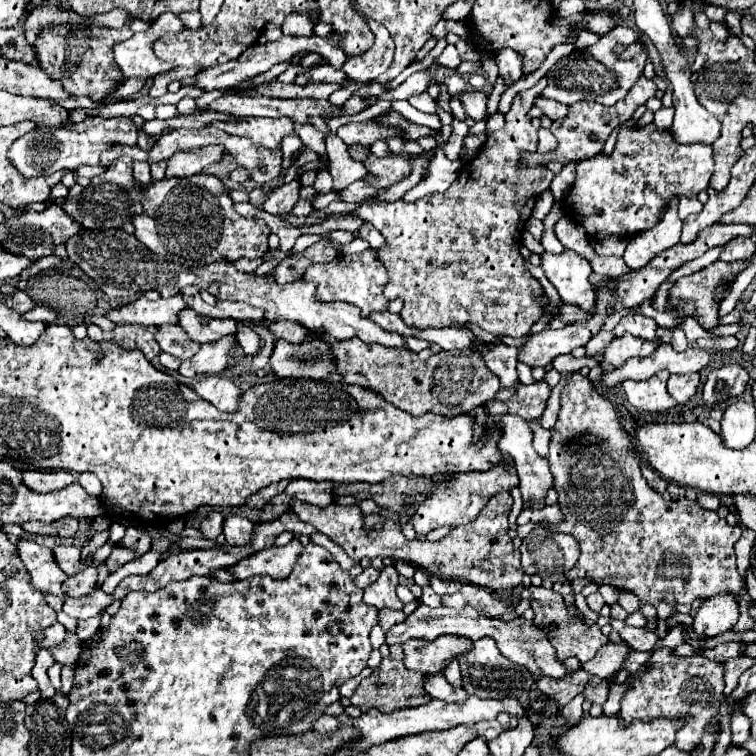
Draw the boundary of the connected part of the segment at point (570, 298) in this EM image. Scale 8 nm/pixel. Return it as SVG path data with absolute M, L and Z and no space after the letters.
M564 248L560 254L544 252L540 266L566 304L576 304L584 310L590 310L594 306L596 294L588 282L592 266L584 256L568 248Z

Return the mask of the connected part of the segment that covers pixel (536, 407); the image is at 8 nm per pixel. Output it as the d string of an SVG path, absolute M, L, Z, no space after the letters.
M540 380L540 382L532 382L532 388L530 386L526 386L526 388L520 388L506 402L488 400L486 402L486 410L490 412L490 416L496 416L496 414L518 414L524 420L540 418L544 408L546 408L546 402L550 398L550 386L544 380Z

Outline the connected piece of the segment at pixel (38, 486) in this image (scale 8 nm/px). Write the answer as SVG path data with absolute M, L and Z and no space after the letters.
M28 470L22 472L22 476L24 476L24 484L28 484L28 488L32 488L34 492L54 492L74 482L74 476L66 470L56 470L56 472Z

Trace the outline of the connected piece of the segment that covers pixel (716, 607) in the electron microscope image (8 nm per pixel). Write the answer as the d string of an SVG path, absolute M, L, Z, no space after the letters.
M714 596L712 600L704 600L694 616L692 630L700 636L718 636L730 630L738 622L736 604L732 604L732 596Z

